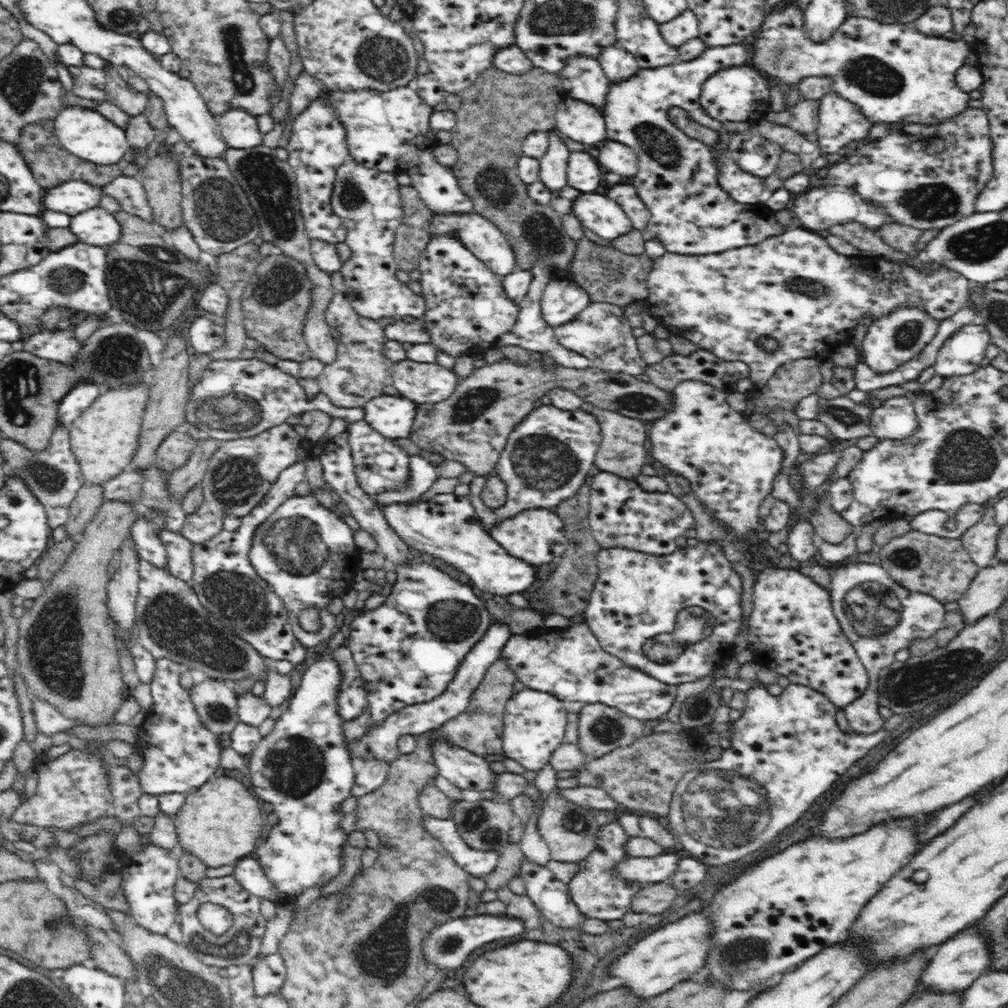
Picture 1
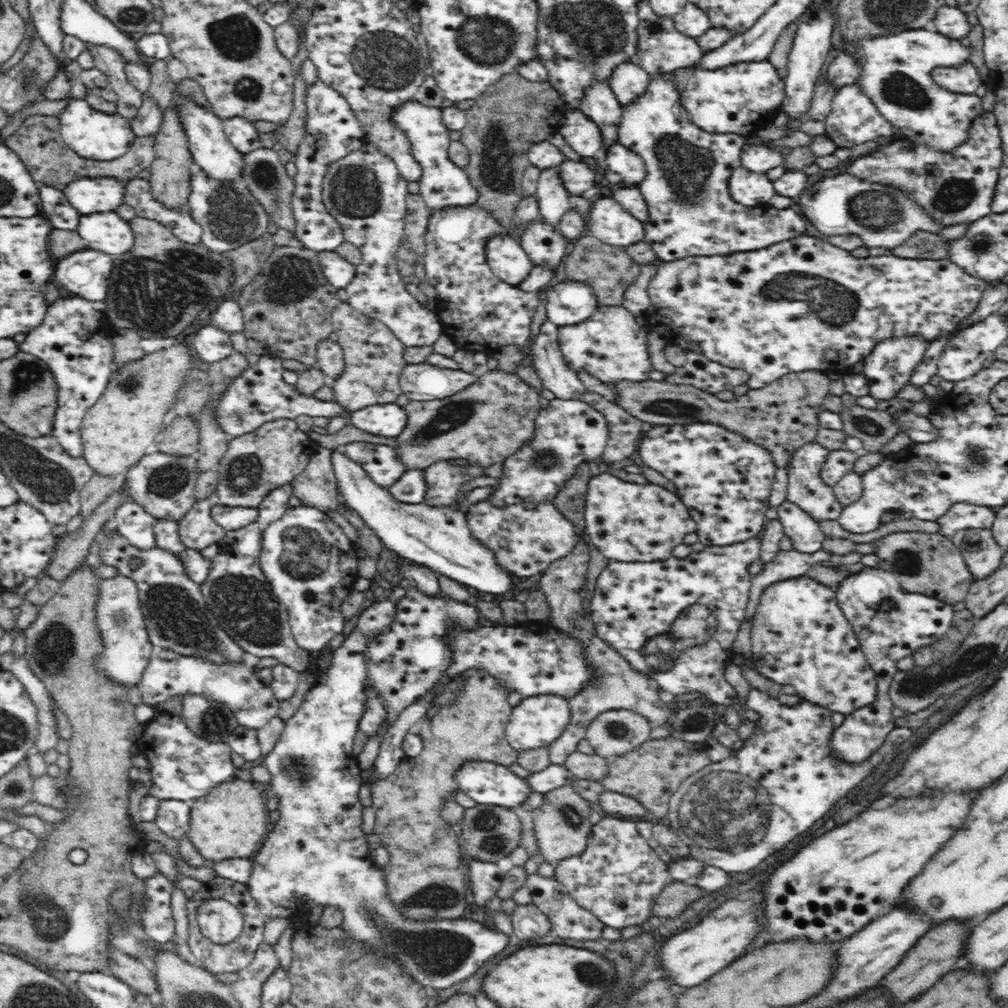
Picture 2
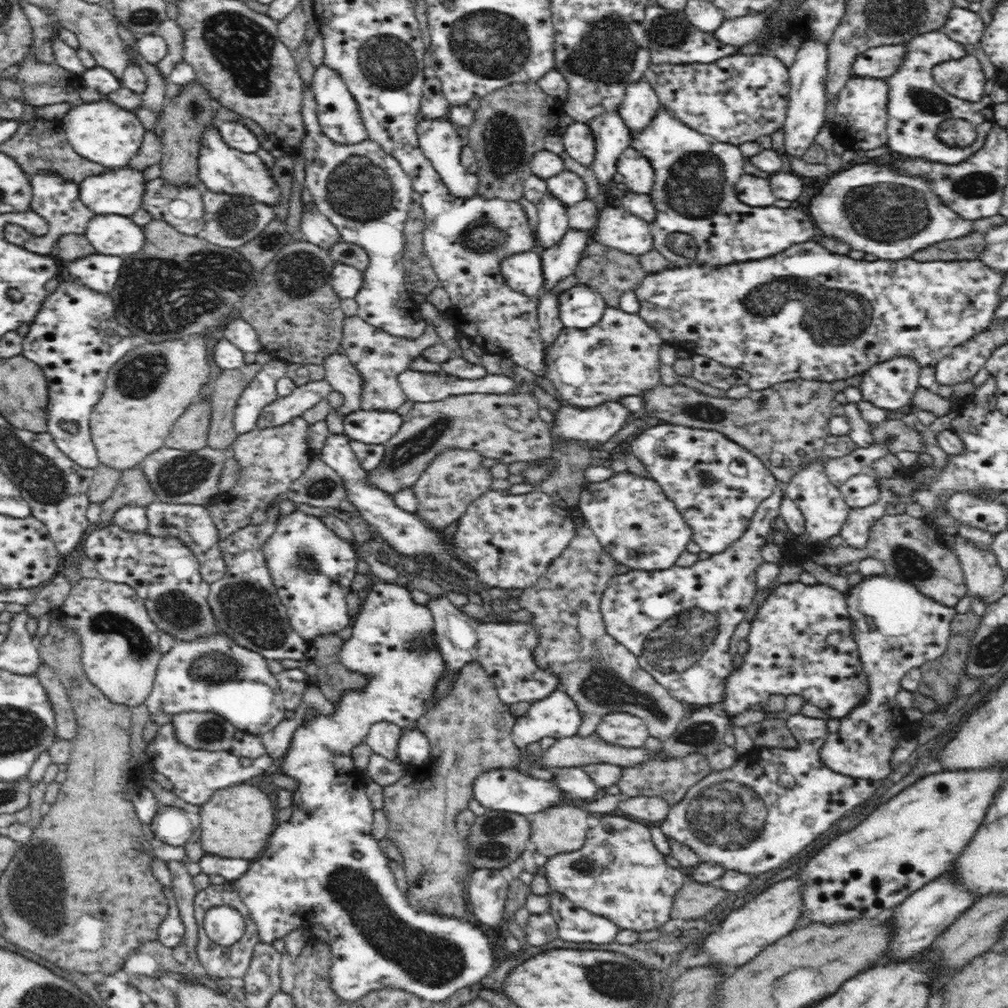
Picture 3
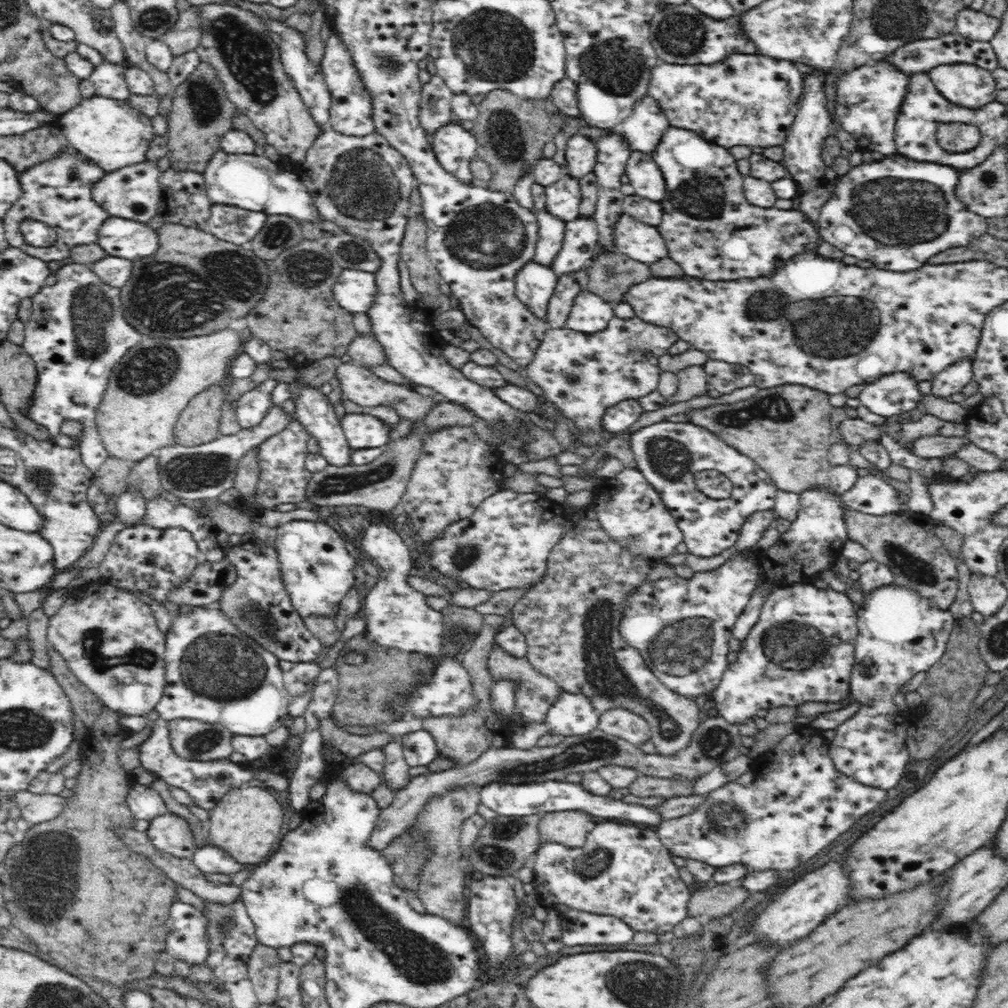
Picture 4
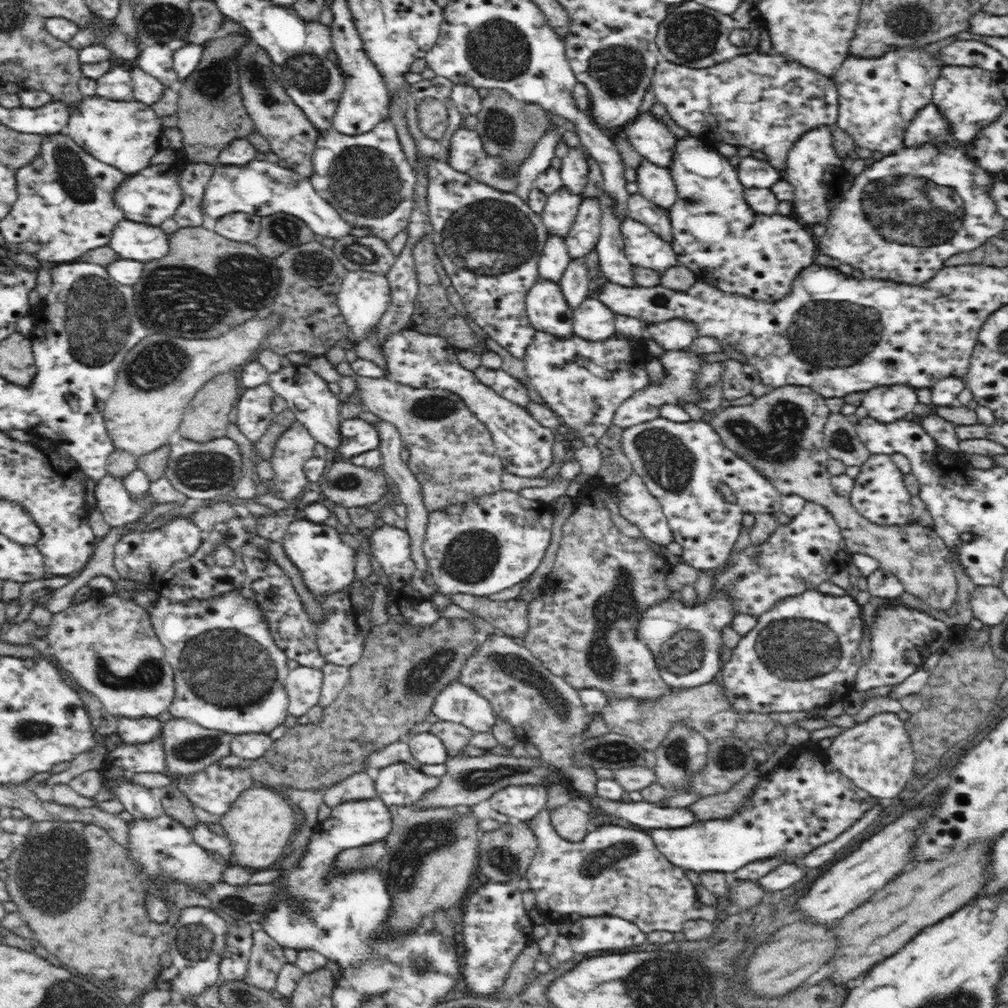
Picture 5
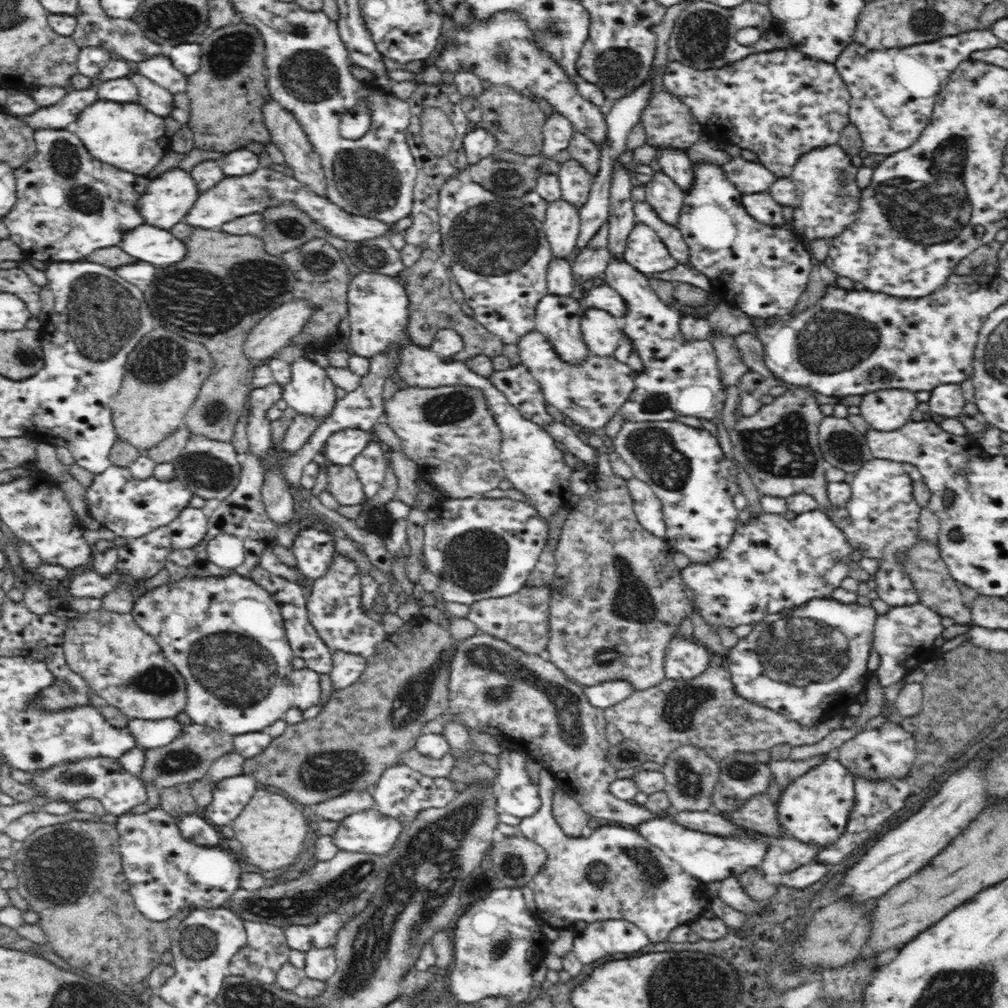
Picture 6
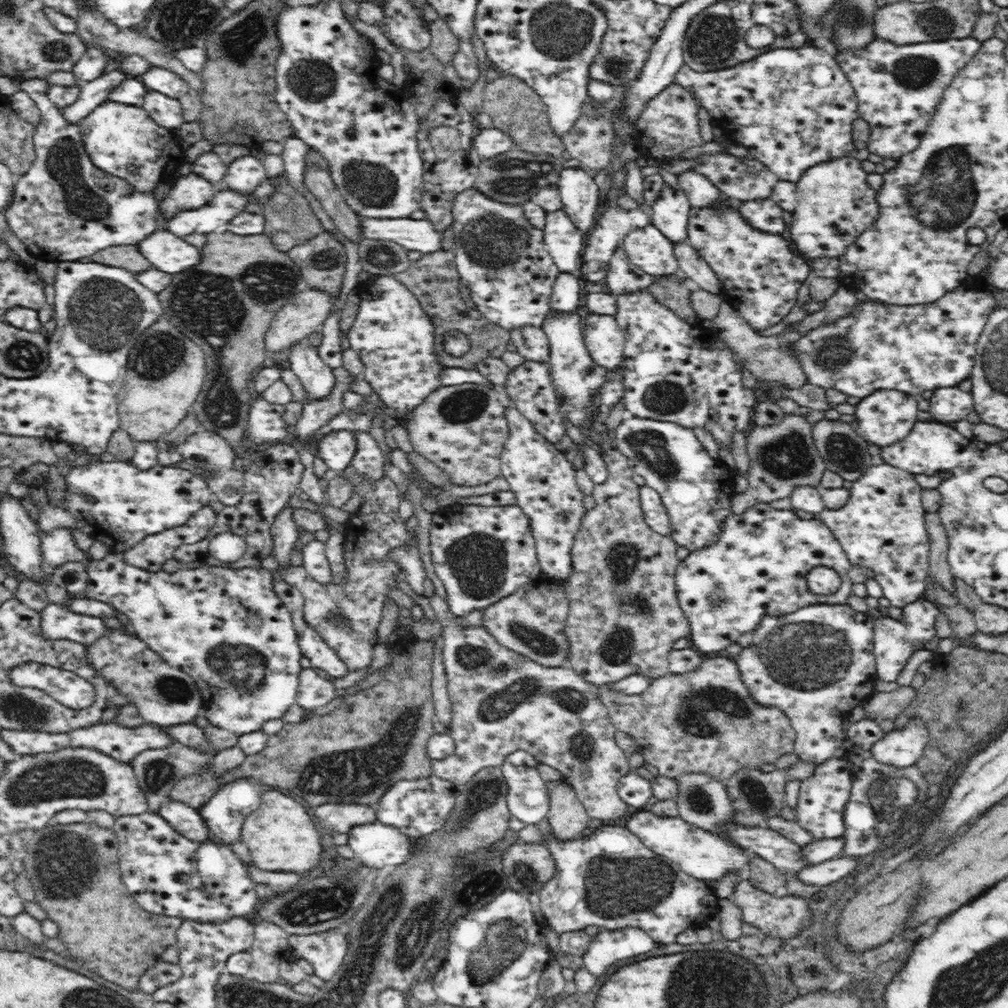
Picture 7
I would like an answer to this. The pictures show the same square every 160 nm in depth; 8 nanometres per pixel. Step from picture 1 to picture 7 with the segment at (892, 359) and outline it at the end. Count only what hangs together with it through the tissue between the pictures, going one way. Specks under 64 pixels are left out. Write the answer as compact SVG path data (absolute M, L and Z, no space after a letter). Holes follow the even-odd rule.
M877 390L869 397L860 399L854 410L854 430L863 437L870 446L878 446L878 450L894 445L909 437L909 432L917 424L916 416L920 416L914 396L902 394L899 390Z

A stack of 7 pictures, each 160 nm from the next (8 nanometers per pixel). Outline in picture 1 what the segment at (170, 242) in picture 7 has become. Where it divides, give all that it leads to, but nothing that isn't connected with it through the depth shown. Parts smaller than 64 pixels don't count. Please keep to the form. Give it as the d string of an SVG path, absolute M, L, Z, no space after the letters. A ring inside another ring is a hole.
M104 208L84 210L70 220L70 231L78 241L92 246L115 245L121 238L121 226Z

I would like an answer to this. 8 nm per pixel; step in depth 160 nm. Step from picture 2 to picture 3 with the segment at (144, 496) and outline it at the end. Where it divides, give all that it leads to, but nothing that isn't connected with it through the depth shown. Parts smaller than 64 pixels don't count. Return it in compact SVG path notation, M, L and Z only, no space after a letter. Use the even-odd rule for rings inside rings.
M163 447L144 458L137 468L142 469L144 477L154 489L154 500L159 503L206 506L220 494L218 478L222 474L224 460L230 456L231 448L228 451L218 451L208 447L183 451Z

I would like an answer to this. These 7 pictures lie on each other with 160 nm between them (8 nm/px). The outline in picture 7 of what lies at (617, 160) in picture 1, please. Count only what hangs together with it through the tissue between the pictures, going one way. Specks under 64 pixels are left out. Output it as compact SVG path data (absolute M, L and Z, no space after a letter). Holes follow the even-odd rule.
M665 186L661 189L651 209L651 225L660 230L668 241L674 244L687 242L691 203L685 193L677 187Z

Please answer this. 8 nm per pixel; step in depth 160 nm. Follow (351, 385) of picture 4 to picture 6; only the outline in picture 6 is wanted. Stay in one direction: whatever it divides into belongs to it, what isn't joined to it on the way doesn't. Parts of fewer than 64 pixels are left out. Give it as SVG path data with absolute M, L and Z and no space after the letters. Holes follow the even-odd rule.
M439 386L438 388L397 388L388 399L382 398L383 418L402 442L402 451L418 466L418 480L428 483L442 496L450 499L482 496L498 489L505 472L499 459L501 430L486 405L485 394L469 386Z

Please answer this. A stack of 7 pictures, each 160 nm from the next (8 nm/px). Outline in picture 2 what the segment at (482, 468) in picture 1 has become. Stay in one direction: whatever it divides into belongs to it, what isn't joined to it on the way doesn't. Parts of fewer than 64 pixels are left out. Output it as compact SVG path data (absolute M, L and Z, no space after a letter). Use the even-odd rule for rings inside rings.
M497 368L488 370L464 390L452 396L433 401L410 401L404 407L407 412L407 423L397 437L399 460L406 469L426 468L434 462L447 458L464 458L472 465L483 468L502 463L506 457L526 441L534 437L534 421L539 412L540 393L531 385L520 379L516 373ZM820 370L788 373L760 389L750 389L746 394L736 396L733 401L722 401L722 398L716 398L714 394L694 386L650 379L604 382L604 385L614 389L616 405L644 422L647 427L713 422L767 449L777 468L785 468L798 449L815 440L820 427L817 414L822 410L820 404L824 396L829 393L829 382L830 379Z

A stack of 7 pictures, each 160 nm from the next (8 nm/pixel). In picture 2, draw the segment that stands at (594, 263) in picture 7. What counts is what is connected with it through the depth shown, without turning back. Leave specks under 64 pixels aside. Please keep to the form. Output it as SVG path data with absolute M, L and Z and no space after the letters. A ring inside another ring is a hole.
M550 321L541 325L531 347L529 363L542 380L542 386L550 390L556 399L580 399L587 388L564 360L558 330L559 326Z

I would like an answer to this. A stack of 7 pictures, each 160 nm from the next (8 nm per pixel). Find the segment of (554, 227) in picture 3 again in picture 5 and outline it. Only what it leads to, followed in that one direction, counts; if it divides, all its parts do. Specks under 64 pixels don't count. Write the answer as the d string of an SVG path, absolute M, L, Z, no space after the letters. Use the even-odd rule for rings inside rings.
M548 232L547 242L538 258L538 272L541 278L558 283L570 261L565 239Z

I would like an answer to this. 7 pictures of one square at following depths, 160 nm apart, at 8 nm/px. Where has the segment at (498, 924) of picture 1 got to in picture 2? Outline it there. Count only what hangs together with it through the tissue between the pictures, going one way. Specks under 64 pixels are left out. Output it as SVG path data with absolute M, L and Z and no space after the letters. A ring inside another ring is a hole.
M382 600L372 604L368 610L364 608L361 613L356 630L333 652L331 665L324 674L316 677L304 695L300 708L291 718L284 720L284 728L274 748L264 756L264 767L271 775L268 785L273 791L272 797L278 799L279 818L278 824L272 825L274 830L266 836L262 848L250 857L253 869L246 885L259 906L259 912L267 918L283 916L296 922L299 913L306 913L316 904L340 908L344 914L344 924L341 926L349 940L364 942L372 950L380 950L384 940L384 952L396 956L404 972L408 972L424 987L442 990L472 976L484 962L502 952L514 935L508 936L473 919L414 921L404 918L388 897L385 875L380 872L380 866L374 866L374 860L370 860L370 848L360 829L363 806L359 801L359 790L363 785L364 772L358 766L357 754L353 752L353 740L359 729L358 720L368 701L368 693L373 692L363 656L367 648L365 645L371 640L369 637L382 634L382 628L388 629L392 618L396 616L396 602Z

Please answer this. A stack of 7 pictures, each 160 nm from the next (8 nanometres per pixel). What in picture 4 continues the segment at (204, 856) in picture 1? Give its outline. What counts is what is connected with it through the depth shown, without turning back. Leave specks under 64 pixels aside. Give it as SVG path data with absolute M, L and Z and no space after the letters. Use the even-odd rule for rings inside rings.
M262 784L259 787L244 786L232 789L227 794L228 796L217 800L216 808L208 811L207 842L226 851L243 865L263 863L264 858L268 858L272 852L275 852L278 848L276 844L282 838L282 818L284 818L282 806Z

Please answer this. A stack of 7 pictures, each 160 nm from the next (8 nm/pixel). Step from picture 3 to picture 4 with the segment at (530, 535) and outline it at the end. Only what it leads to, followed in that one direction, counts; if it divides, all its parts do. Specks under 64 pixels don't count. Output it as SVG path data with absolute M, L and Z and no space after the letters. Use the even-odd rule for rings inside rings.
M499 489L491 494L474 512L458 522L446 527L442 538L436 537L430 546L430 566L438 568L446 578L456 578L472 588L489 590L491 593L509 588L530 589L543 580L547 571L550 551L563 537L565 513L562 503L551 501L536 493L516 493L508 489Z

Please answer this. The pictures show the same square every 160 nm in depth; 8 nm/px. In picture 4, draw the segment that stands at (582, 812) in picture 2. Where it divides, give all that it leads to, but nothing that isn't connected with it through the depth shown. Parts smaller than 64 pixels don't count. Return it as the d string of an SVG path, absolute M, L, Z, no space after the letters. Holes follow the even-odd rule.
M560 811L549 812L540 815L541 821L538 822L538 844L543 843L562 843L567 847L581 847L587 838L587 834L594 828L590 822L590 815L582 811Z

